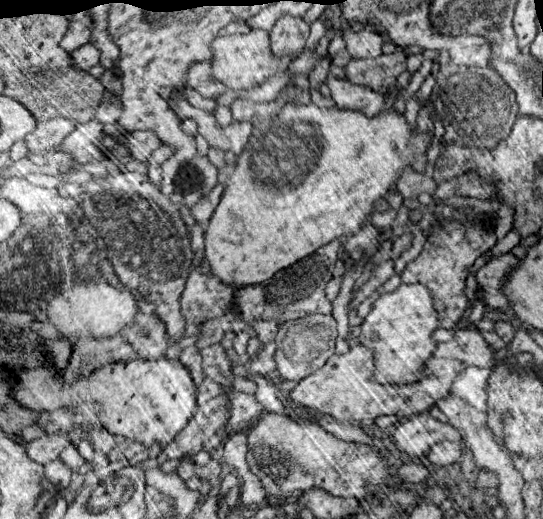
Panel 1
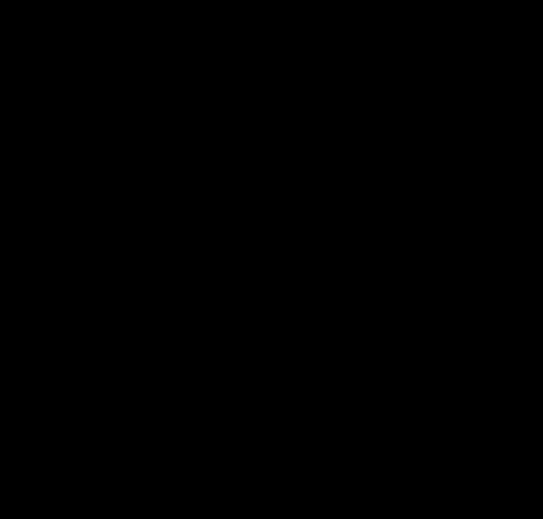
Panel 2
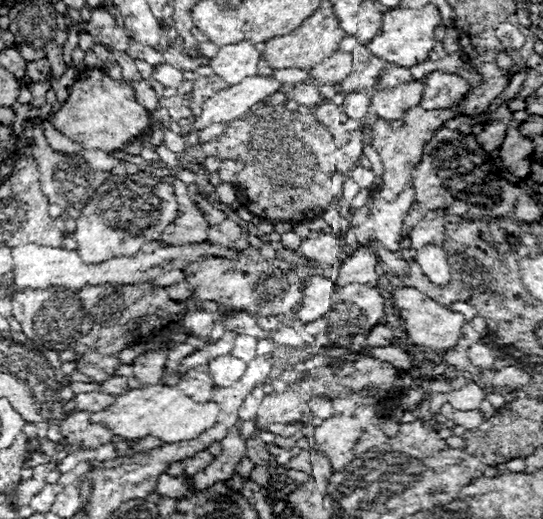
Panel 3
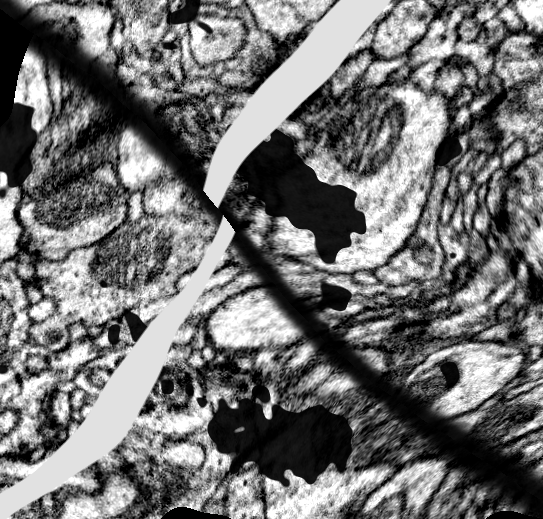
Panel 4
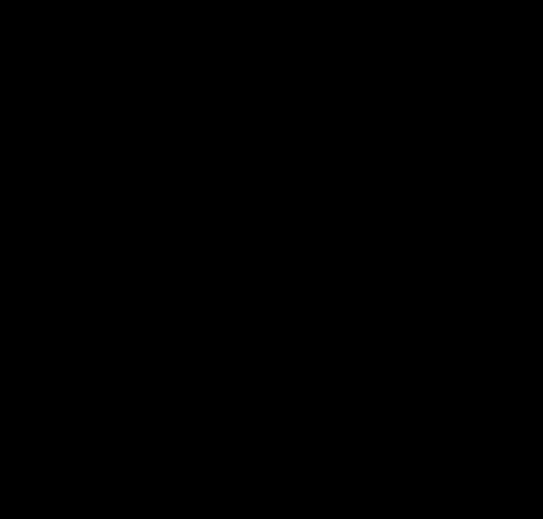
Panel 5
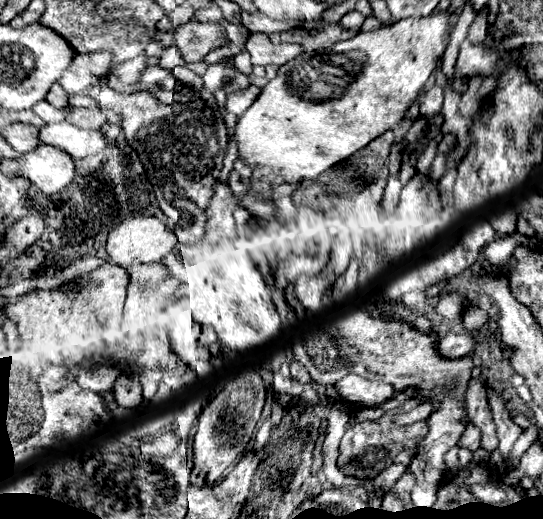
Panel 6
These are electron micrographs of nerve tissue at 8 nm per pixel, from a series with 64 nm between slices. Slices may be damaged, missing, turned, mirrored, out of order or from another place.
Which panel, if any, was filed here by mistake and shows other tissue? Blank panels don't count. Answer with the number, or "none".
3

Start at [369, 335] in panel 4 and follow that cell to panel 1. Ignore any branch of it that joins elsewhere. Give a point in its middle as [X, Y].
[262, 365]

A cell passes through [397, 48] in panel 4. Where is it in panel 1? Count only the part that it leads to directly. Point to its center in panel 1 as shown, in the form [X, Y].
[289, 35]

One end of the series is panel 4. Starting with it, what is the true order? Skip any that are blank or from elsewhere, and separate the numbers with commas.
4, 6, 1

